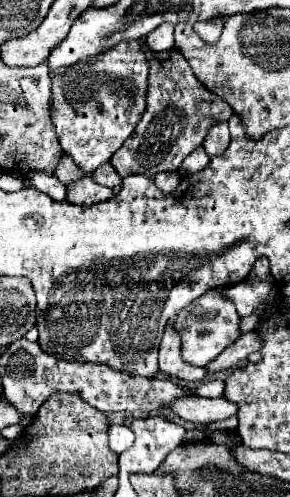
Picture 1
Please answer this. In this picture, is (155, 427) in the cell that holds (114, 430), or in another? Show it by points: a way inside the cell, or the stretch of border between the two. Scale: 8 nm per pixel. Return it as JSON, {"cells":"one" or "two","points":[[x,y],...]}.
{"cells":"two","points":[[118,456],[121,453],[127,451],[127,449],[130,449],[133,446],[133,443],[135,442],[136,435],[130,427]]}

